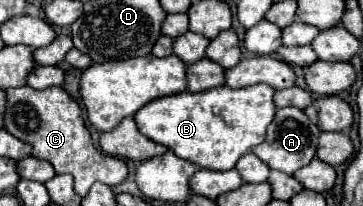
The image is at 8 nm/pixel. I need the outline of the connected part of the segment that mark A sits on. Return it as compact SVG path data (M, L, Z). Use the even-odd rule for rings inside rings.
M279 108L271 126L267 128L265 140L251 150L255 156L259 156L271 170L281 170L285 174L295 174L299 168L307 166L315 158L317 150L317 138L319 138L319 128L305 116L303 110L299 108Z

